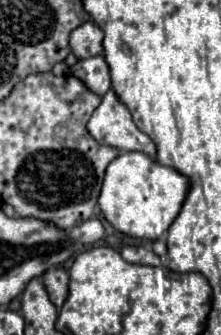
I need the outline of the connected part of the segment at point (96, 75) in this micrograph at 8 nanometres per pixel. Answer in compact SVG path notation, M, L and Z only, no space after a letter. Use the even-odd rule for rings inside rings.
M92 56L92 58L86 58L86 60L78 60L70 68L70 74L76 76L78 80L82 80L84 86L98 96L104 96L110 90L108 64L104 62L102 56Z

